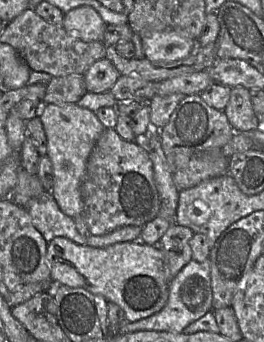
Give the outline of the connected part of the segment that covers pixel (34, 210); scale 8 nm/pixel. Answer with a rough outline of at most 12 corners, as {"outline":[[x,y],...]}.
{"outline":[[51,192],[32,199],[27,211],[48,243],[65,237],[86,245],[74,218]]}

